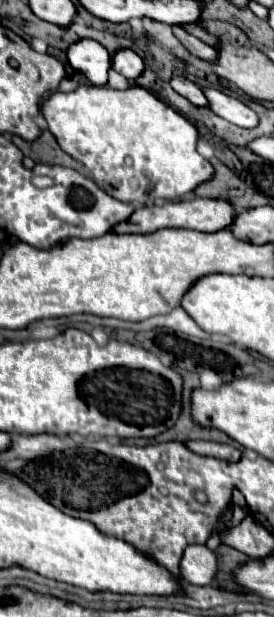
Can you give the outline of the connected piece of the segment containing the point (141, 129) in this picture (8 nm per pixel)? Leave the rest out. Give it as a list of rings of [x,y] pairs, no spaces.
[[[80,85],[72,93],[56,91],[42,105],[42,115],[60,147],[94,171],[100,189],[126,203],[178,201],[214,177],[214,167],[196,151],[198,129],[184,115],[144,87],[116,91]]]

